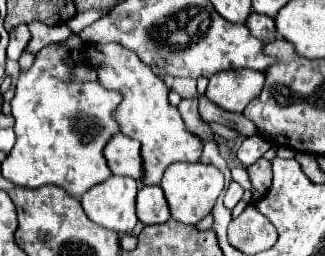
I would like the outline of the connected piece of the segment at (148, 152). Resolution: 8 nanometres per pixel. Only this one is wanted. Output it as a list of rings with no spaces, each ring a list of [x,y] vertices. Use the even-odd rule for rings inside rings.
[[[116,43],[88,45],[86,61],[96,69],[98,83],[106,89],[122,93],[122,103],[114,111],[114,119],[120,131],[142,143],[142,179],[140,185],[158,185],[164,169],[174,161],[198,161],[202,153],[202,141],[186,131],[184,121],[176,107],[168,103],[166,83],[140,61],[136,53]],[[130,67],[130,71],[126,71]]]

